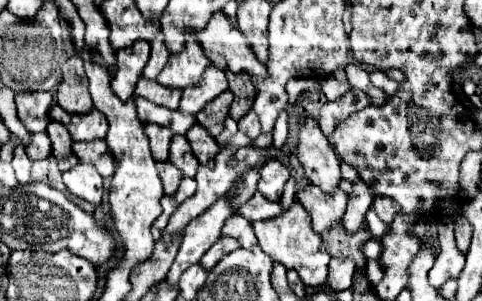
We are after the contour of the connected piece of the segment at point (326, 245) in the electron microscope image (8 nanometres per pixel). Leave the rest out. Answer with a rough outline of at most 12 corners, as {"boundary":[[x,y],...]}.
{"boundary":[[338,223],[322,233],[322,249],[332,257],[354,257],[366,275],[360,247],[372,235],[366,227],[350,233]]}

